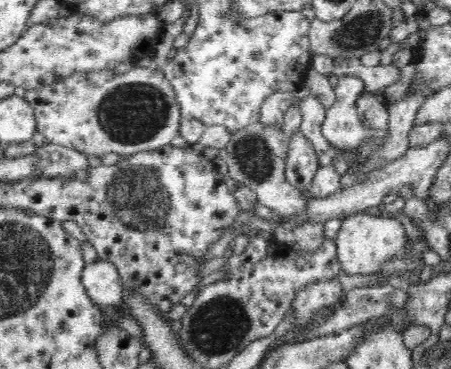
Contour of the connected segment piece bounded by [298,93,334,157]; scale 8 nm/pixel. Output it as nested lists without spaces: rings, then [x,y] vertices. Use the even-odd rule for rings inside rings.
[[[311,93],[298,102],[298,107],[303,117],[301,135],[310,142],[316,155],[329,154],[333,157],[332,145],[324,138],[321,130],[326,116],[326,108],[322,107],[322,104]]]

